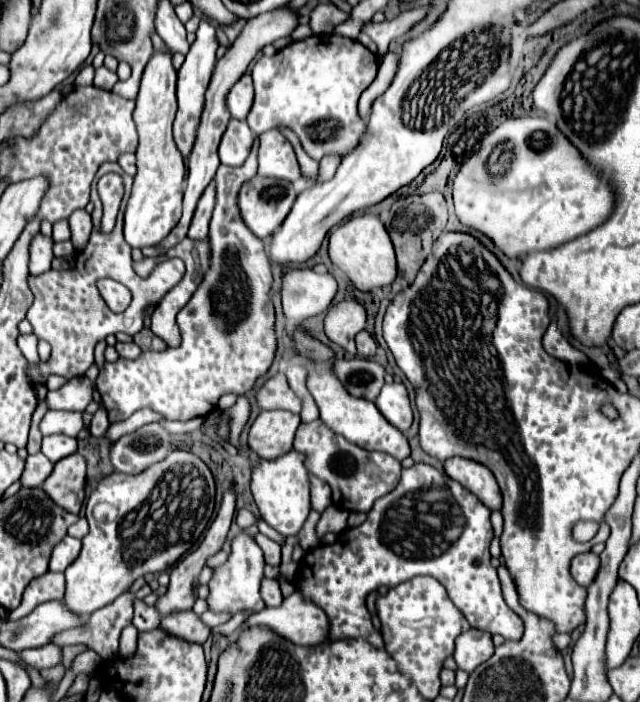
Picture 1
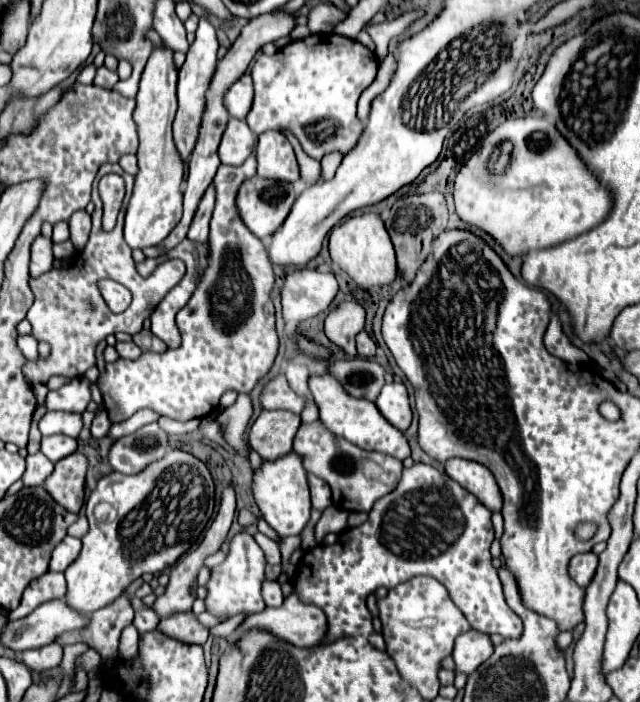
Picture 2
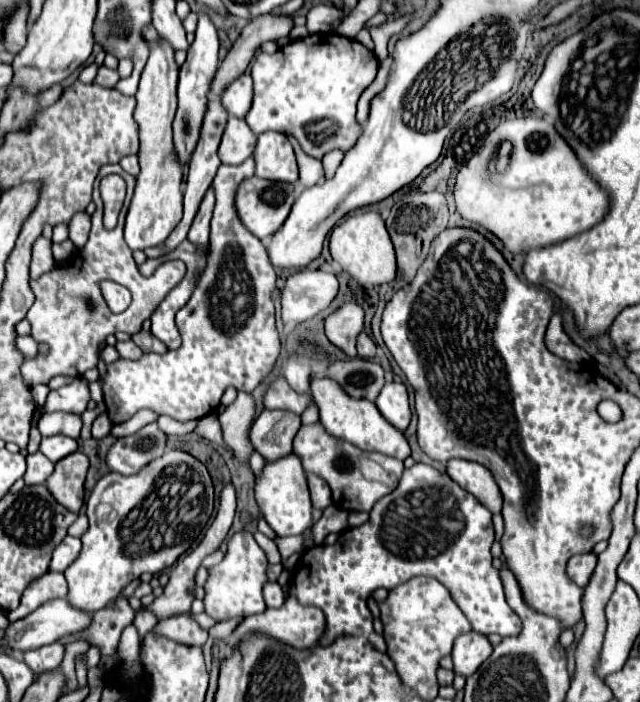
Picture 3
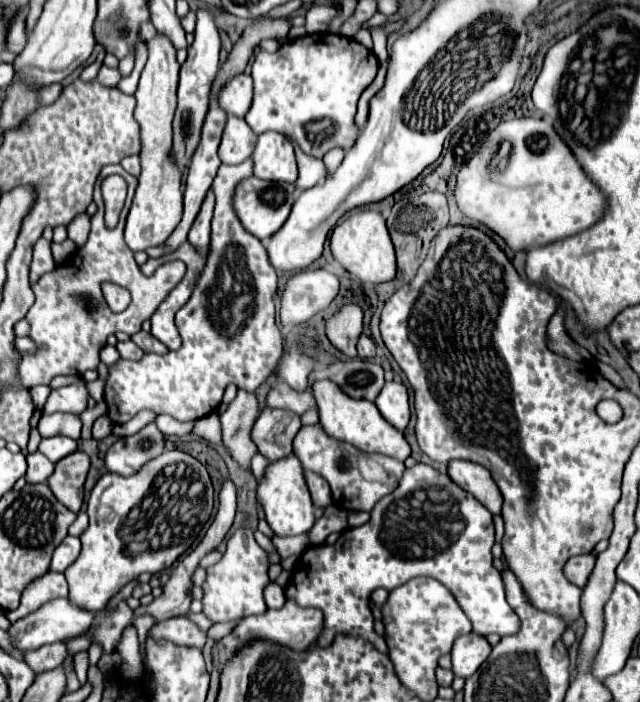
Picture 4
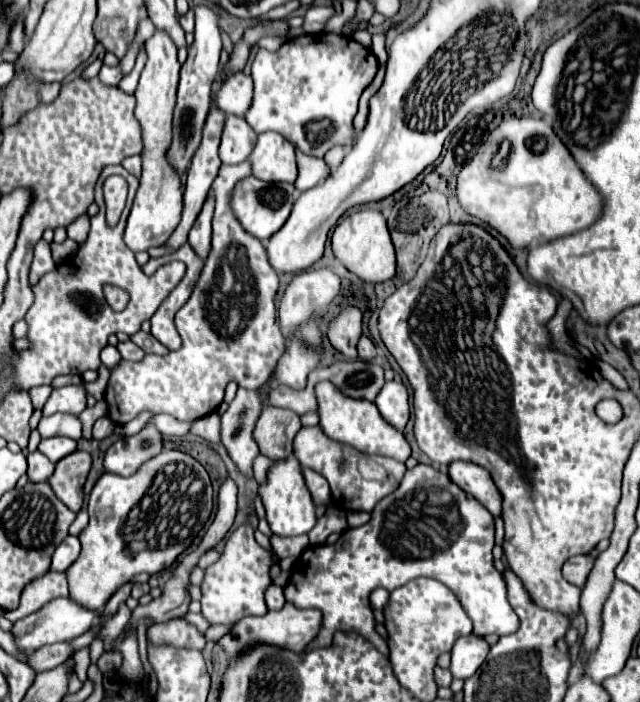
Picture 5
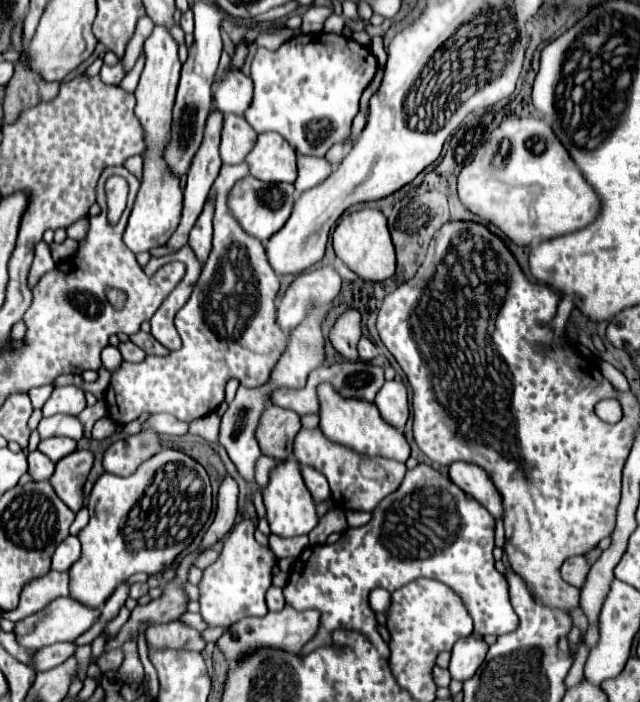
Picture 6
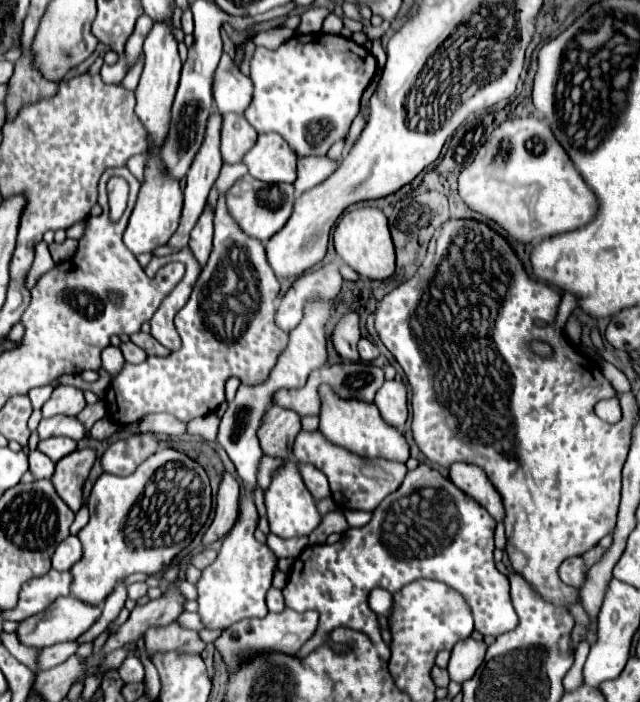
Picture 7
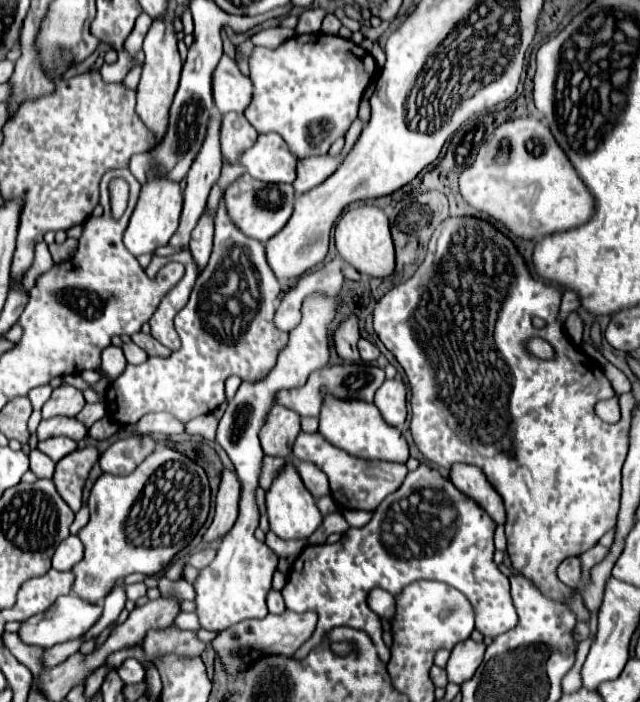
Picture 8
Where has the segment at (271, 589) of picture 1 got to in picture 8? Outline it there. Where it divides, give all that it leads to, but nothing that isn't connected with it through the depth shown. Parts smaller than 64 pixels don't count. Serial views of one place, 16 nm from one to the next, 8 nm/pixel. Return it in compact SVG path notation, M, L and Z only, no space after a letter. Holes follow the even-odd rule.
M270 590L268 594L268 610L272 614L282 614L286 612L286 606L284 606L284 600L282 600L282 594L276 592L276 590Z

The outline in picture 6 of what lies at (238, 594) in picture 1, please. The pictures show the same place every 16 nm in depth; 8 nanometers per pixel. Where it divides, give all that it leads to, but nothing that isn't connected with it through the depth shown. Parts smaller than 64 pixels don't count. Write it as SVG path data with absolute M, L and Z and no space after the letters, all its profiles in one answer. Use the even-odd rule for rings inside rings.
M250 496L244 500L244 514L240 524L232 528L232 532L224 538L220 556L214 564L210 564L202 580L198 584L200 590L200 616L208 624L208 628L228 628L242 618L248 616L264 616L268 614L266 608L266 590L272 586L272 568L276 566L276 556L268 546L262 546L254 538L256 530L256 508Z

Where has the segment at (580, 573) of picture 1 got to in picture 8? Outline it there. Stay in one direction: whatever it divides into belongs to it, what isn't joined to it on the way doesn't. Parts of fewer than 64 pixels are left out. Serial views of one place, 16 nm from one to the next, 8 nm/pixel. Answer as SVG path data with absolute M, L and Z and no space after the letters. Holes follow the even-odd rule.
M566 558L560 566L558 566L558 578L566 584L566 586L570 586L570 588L574 588L576 584L578 584L578 580L580 580L580 560L578 558Z

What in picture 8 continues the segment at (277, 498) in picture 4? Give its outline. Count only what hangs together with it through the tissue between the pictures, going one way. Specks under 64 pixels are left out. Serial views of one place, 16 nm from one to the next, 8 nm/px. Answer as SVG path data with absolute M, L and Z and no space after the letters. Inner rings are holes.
M292 464L284 466L284 470L274 478L270 490L266 492L266 510L270 530L282 540L308 540L322 526L322 514L316 506L316 498L306 490L300 474Z

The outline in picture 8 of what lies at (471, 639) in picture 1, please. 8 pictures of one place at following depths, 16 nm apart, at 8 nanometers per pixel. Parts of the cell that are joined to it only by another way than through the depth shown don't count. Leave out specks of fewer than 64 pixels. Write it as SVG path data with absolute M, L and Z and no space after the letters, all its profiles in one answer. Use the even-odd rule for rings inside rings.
M464 640L460 644L454 646L450 660L446 664L446 674L448 674L448 682L454 684L462 684L466 680L472 678L472 674L476 672L476 668L482 662L486 644L484 642L474 642L474 640Z

